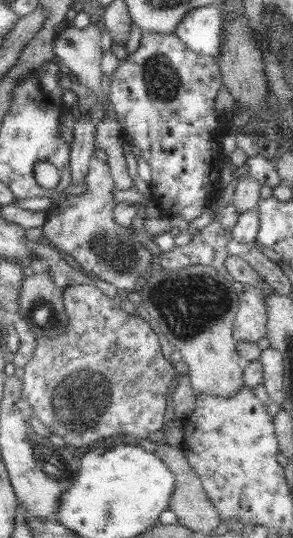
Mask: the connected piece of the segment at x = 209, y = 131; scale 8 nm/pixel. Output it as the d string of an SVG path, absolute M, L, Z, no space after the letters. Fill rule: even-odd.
M145 32L142 34L139 47L128 54L128 56L120 61L116 72L112 75L112 81L110 83L110 99L111 104L115 107L115 112L117 112L117 118L121 125L123 125L123 130L132 139L132 143L140 148L141 156L147 160L147 163L151 165L152 168L152 181L149 184L151 192L151 198L157 204L158 209L165 209L162 211L164 215L167 213L177 213L181 219L185 221L191 221L195 217L199 217L201 214L201 209L215 199L219 197L219 193L222 190L220 185L220 175L219 172L222 167L223 160L225 156L222 154L220 147L220 140L225 133L222 130L217 133L217 127L222 127L221 123L217 123L217 115L215 115L215 109L213 109L213 99L215 99L215 93L217 89L223 87L222 79L220 76L220 71L218 70L218 64L211 56L205 54L196 54L194 50L191 50L180 38L178 38L174 33L149 33Z

